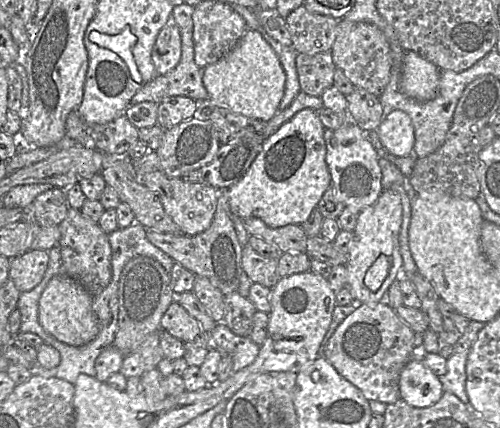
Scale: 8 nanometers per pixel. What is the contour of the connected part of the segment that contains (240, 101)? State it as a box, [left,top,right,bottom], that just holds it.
[202,29,286,122]

